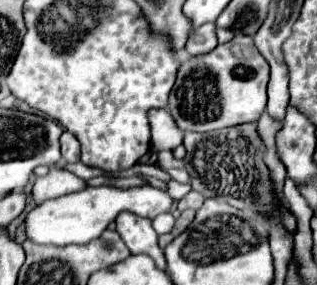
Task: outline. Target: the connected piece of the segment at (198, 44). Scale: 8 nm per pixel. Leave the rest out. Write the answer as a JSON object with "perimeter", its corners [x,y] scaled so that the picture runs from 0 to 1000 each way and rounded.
{"perimeter":[[[650,81],[631,88],[625,102],[599,109],[599,137],[587,151],[587,179],[599,193],[631,193],[631,186],[656,186],[688,158],[681,144],[681,88],[675,81]]]}

